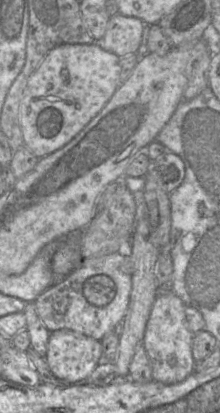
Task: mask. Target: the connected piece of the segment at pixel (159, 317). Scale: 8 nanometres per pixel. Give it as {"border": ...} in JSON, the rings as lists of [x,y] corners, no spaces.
{"border":[[[172,290],[160,292],[153,303],[147,322],[143,346],[150,360],[152,380],[165,385],[182,382],[194,372],[196,364],[192,355],[194,334],[187,326],[185,309],[184,302]]]}

